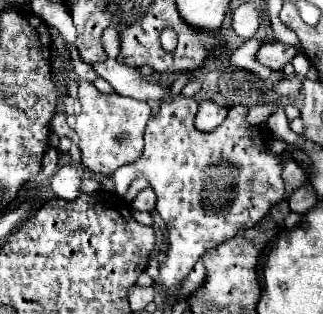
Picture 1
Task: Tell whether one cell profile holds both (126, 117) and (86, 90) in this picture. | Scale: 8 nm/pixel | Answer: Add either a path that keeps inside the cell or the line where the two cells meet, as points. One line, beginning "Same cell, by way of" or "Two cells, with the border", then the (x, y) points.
Same cell, by way of (97, 117)

